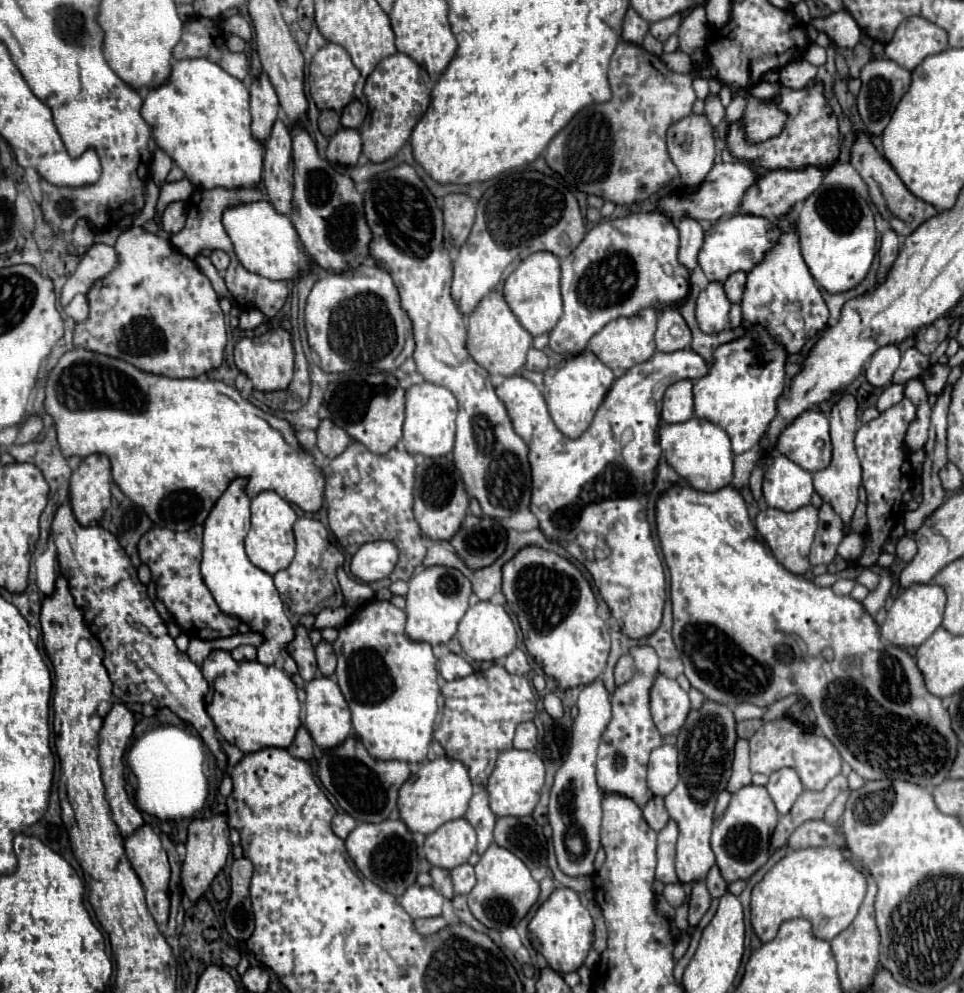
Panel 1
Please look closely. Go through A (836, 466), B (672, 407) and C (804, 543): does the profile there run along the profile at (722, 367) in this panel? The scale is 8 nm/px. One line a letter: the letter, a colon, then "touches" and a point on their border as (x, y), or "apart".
A: apart
B: touches (693, 397)
C: apart

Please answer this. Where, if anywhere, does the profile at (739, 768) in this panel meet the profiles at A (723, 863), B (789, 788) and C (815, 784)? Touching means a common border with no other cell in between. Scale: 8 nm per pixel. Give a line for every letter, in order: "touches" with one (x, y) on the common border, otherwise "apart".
A: touches (740, 788)
B: apart
C: touches (749, 759)

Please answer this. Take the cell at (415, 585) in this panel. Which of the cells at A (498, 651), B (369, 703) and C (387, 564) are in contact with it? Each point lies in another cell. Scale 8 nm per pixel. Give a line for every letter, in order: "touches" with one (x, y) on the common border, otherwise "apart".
A: touches (460, 619)
B: touches (419, 640)
C: apart

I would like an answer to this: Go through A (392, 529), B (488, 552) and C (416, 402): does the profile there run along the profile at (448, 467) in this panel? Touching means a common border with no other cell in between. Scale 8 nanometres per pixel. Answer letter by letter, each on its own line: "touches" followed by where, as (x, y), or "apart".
A: touches (421, 530)
B: touches (458, 527)
C: touches (438, 456)

